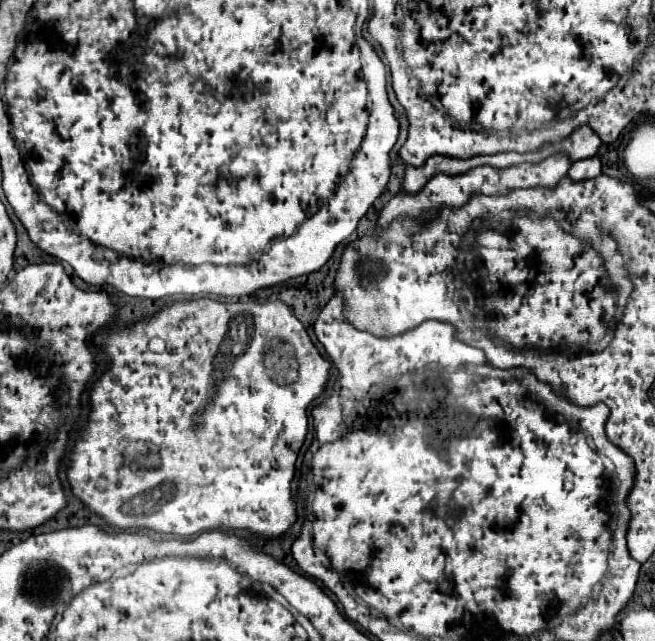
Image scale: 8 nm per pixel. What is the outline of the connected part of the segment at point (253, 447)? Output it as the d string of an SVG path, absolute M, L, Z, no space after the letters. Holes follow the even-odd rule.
M195 299L195 301L177 301L169 307L165 307L163 311L159 311L153 319L145 319L145 321L139 321L135 323L133 327L127 327L127 329L117 329L117 331L107 331L107 333L101 333L95 337L95 343L97 345L103 345L103 351L109 355L109 365L111 369L101 375L97 379L97 383L93 385L93 391L91 391L91 415L89 415L89 421L87 425L83 427L79 439L75 441L75 449L67 461L67 479L71 483L71 489L73 493L99 517L103 517L113 529L117 531L127 531L127 529L141 529L141 527L147 527L147 529L153 529L157 533L163 533L163 535L179 535L179 537L191 537L191 535L197 535L197 533L203 533L203 531L211 531L211 529L247 529L247 531L253 531L253 533L259 533L263 537L279 537L283 535L297 519L295 515L295 501L291 497L291 481L295 477L295 461L297 461L297 453L305 441L305 435L307 435L307 407L309 403L325 389L327 381L329 381L329 363L321 357L321 353L317 351L317 347L311 343L305 327L297 321L297 317L293 315L293 311L285 305L285 303L221 303L221 301L215 301L215 299ZM153 337L159 337L165 341L165 351L163 353L153 353L149 349L149 341Z

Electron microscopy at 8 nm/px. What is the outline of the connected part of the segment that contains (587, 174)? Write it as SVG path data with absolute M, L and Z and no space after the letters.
M599 157L575 161L571 165L571 169L567 171L567 177L571 181L585 181L585 179L593 179L597 175L601 175L601 161L599 161Z

